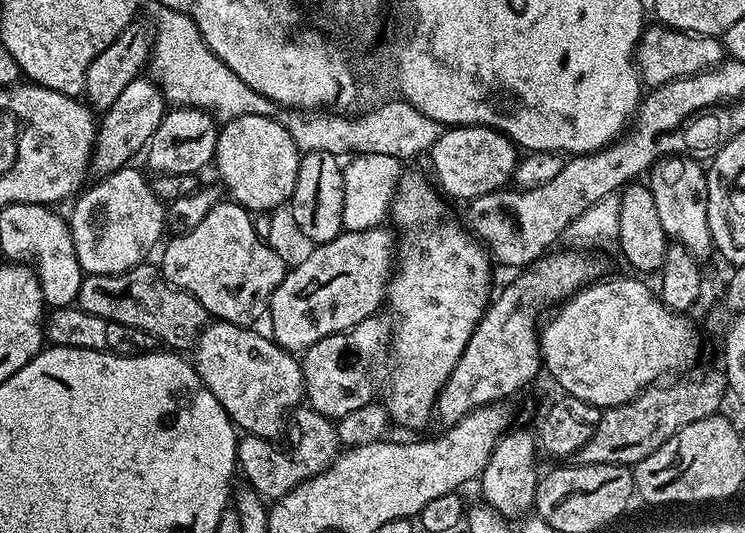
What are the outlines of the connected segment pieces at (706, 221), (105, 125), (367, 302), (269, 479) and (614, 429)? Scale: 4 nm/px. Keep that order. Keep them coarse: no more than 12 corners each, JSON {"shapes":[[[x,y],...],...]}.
{"shapes":[[[662,156],[646,183],[669,241],[713,255],[708,173]],[[151,78],[130,82],[103,113],[90,165],[117,172],[166,111]],[[341,231],[289,267],[266,313],[300,354],[377,315],[394,236]],[[292,409],[289,448],[247,434],[236,462],[272,502],[322,474],[342,451],[335,423]],[[723,367],[603,409],[575,463],[635,466],[717,415]]]}

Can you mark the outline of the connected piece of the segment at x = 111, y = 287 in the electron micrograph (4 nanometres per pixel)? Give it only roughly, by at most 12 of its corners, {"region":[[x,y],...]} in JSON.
{"region":[[159,267],[85,275],[76,304],[191,349],[210,318]]}

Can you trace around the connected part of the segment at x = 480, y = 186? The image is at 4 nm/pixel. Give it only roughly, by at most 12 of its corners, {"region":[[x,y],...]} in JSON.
{"region":[[497,128],[444,130],[434,183],[467,202],[516,175],[518,149]]}

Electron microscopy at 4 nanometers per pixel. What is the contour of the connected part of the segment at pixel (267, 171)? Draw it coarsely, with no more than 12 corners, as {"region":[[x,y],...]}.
{"region":[[246,114],[216,134],[214,168],[235,203],[291,201],[300,152],[275,119]]}

